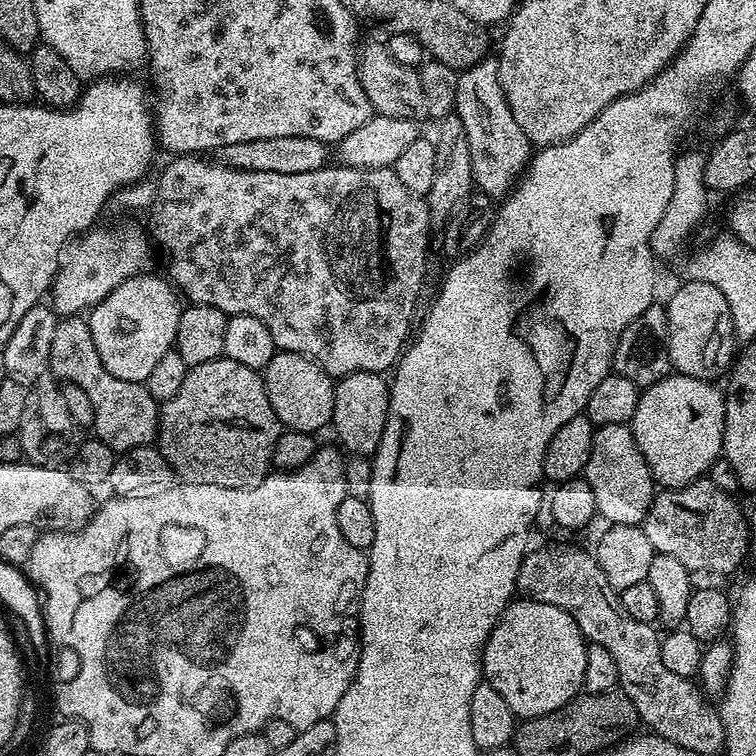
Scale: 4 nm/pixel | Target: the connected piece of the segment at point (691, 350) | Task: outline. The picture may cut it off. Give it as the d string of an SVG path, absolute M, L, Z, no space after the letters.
M685 279L683 283L684 285L666 300L670 362L679 375L709 382L719 381L719 376L721 375L721 379L731 369L738 352L734 318L730 318L730 306L726 306L726 297L722 295L722 290L718 290L718 286L710 282Z

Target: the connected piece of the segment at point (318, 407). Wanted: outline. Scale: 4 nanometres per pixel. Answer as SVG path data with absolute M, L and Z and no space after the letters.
M275 352L268 365L262 369L266 398L270 398L270 406L274 406L274 414L278 414L281 425L294 432L319 433L319 428L328 428L334 414L334 394L336 385L333 377L322 370L310 358L293 352Z

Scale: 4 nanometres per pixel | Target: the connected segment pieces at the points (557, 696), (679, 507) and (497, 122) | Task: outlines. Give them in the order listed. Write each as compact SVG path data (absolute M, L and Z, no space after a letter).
M516 598L509 603L494 626L490 638L484 644L483 679L506 701L506 706L517 718L533 720L535 716L550 714L566 702L581 695L586 674L586 654L588 644L580 632L580 627L566 610L527 598Z
M701 478L681 488L666 488L657 491L656 497L653 498L650 510L646 514L642 525L646 538L650 538L650 546L654 546L657 554L670 554L670 558L674 558L677 562L682 562L682 566L686 566L688 571L693 574L699 573L698 570L701 568L704 572L717 572L720 576L730 575L748 556L748 520L744 517L743 510L732 499L733 497L729 493L718 490L718 486L714 486L711 479L708 478Z
M495 59L479 60L474 66L460 72L454 115L462 122L466 146L470 146L473 185L485 196L507 196L524 175L534 155L534 146L526 134L522 134L522 126L514 122L514 114L502 90L500 66Z

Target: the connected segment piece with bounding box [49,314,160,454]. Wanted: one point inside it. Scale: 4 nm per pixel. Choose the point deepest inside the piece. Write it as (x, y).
(126, 416)

